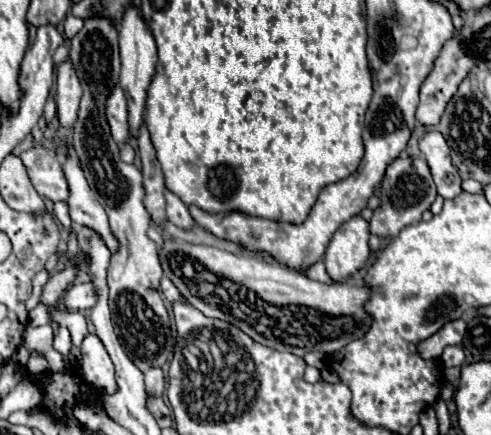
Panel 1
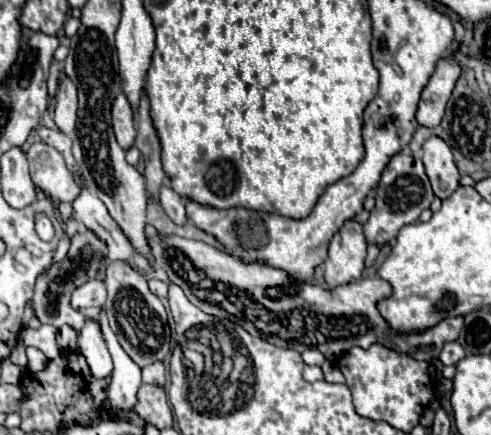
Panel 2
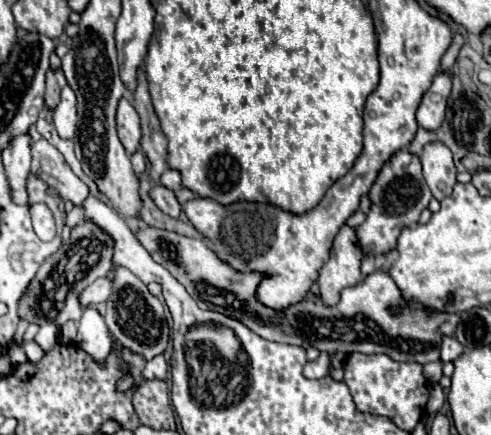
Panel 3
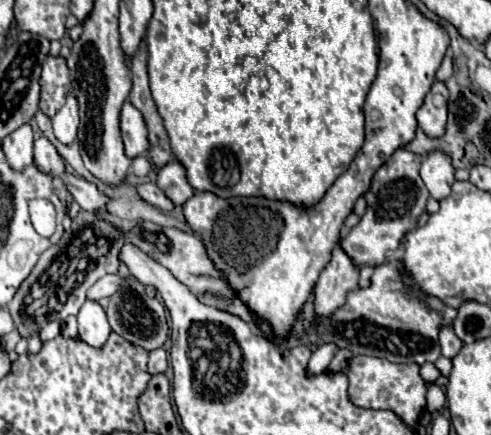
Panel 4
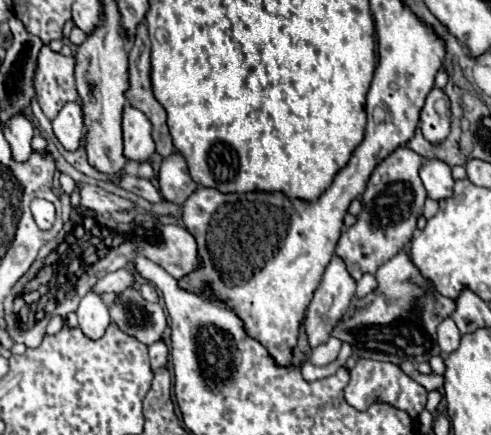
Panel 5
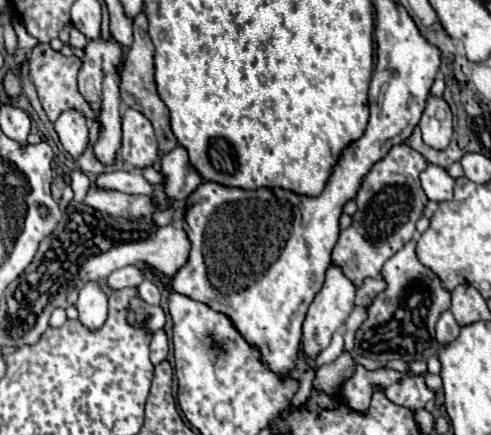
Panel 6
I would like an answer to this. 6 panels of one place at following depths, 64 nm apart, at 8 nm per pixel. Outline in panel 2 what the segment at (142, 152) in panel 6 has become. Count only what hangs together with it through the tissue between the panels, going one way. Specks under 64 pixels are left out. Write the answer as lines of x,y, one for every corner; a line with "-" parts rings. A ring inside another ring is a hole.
120,92
112,102
112,128
116,134
118,144
128,150
134,144
136,128
134,128
134,114
126,100
126,96

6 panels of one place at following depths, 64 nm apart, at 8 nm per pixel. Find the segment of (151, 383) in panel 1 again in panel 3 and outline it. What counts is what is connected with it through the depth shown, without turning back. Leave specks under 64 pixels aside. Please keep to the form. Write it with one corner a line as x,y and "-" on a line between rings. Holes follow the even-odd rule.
156,356
144,366
142,376
144,376
144,380
164,380
166,372
168,372
168,366
166,366
164,356

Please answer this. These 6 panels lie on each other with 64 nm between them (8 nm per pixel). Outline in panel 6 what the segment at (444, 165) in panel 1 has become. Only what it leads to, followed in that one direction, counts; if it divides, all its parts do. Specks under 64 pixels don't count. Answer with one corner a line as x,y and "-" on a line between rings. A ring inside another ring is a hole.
428,164
426,170
420,174
422,188
428,196
428,200
442,202
442,200
452,200
452,188
454,188
454,178
446,172
446,168
438,164

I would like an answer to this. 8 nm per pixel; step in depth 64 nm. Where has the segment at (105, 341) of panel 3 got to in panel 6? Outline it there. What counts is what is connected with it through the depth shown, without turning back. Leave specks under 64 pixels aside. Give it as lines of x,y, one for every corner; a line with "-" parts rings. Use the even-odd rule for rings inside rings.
88,282
80,290
80,298
76,302
76,310
80,314
80,322
90,330
96,332
104,326
108,318
108,300
96,282

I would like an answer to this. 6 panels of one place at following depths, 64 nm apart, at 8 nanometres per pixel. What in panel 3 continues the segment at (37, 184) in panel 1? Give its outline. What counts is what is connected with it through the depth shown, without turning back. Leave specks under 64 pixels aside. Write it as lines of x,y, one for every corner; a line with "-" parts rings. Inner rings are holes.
44,138
32,144
32,174
56,190
62,200
70,200
76,206
90,194
88,186
64,162
64,156

